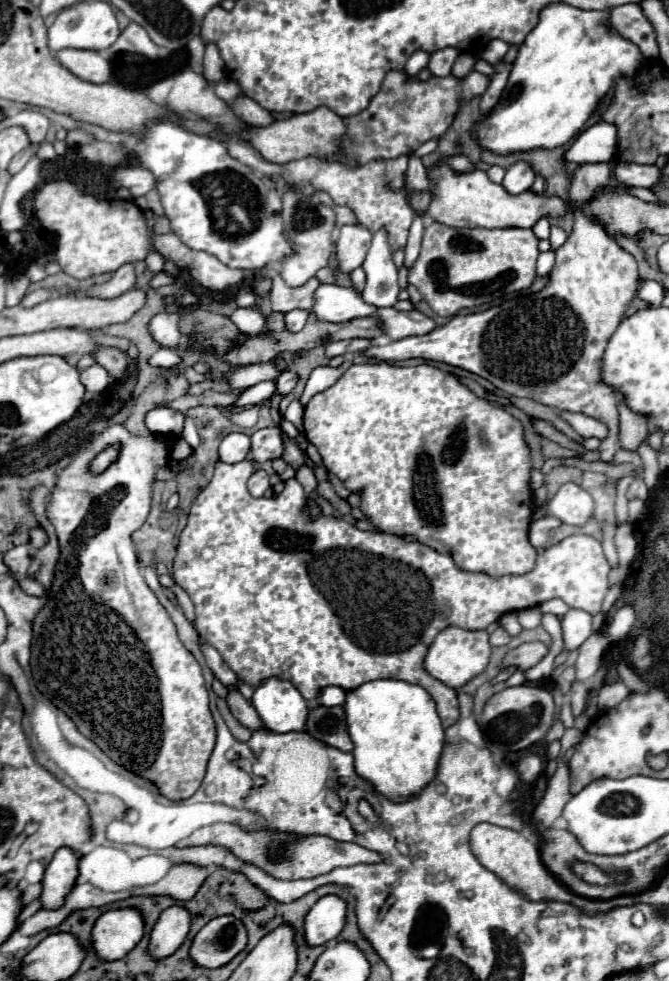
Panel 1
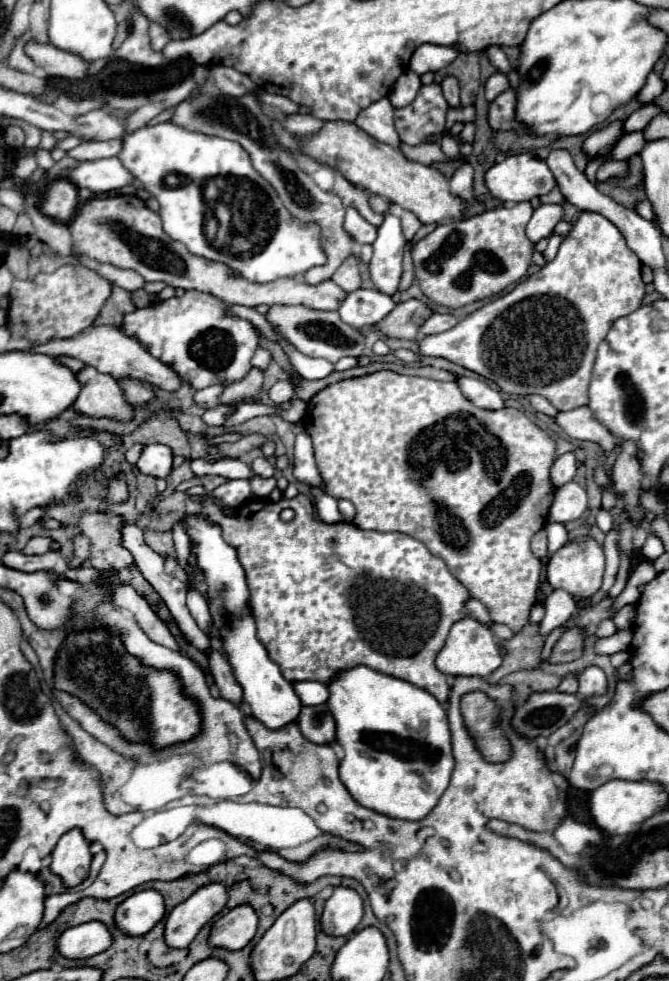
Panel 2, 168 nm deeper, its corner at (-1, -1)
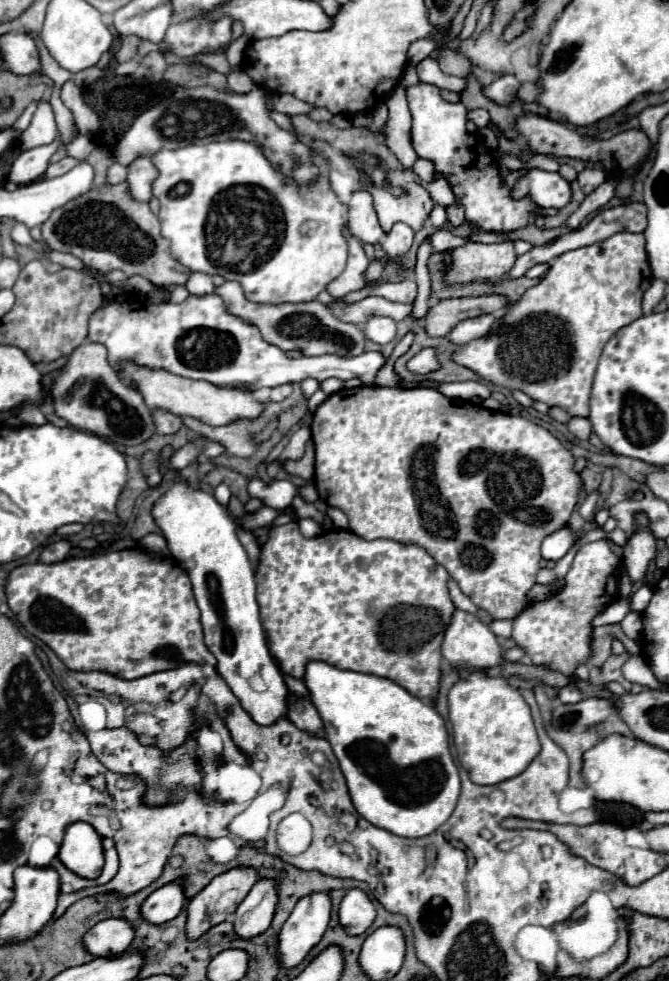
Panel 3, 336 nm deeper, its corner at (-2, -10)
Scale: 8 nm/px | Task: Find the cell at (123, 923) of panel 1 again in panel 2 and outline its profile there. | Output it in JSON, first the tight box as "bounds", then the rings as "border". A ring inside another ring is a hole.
{"bounds":[116,889,166,935],"border":[[[154,889],[138,891],[130,895],[124,903],[120,903],[116,911],[116,925],[128,935],[144,935],[148,933],[166,913],[162,893]]]}

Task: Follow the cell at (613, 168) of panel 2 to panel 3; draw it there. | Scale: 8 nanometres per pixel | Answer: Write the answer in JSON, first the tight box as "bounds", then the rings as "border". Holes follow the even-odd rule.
{"bounds":[577,168,607,194],"border":[[[585,168],[583,172],[579,172],[577,180],[579,180],[581,190],[583,190],[585,194],[591,194],[601,182],[607,180],[607,174],[605,174],[603,170],[597,170],[597,168]]]}

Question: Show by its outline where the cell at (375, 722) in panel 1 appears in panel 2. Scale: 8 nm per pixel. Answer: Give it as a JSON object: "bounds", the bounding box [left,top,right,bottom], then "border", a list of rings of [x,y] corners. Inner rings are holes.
{"bounds":[326,665,454,821],"border":[[[366,665],[338,671],[328,683],[328,693],[326,705],[336,721],[336,743],[344,749],[344,757],[340,759],[340,781],[348,793],[362,807],[390,819],[422,821],[436,807],[438,797],[446,791],[454,771],[451,733],[444,707],[428,691],[404,679],[378,673]],[[422,723],[428,727],[426,735],[408,731],[408,727],[418,729]]]}

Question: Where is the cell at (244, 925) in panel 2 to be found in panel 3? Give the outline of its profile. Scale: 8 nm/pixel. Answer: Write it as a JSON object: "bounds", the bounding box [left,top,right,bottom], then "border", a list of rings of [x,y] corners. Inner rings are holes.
{"bounds":[233,880,277,940],"border":[[[257,880],[251,892],[245,896],[245,900],[235,910],[233,928],[237,936],[249,940],[253,936],[259,936],[271,926],[273,914],[277,906],[277,886],[273,880]]]}

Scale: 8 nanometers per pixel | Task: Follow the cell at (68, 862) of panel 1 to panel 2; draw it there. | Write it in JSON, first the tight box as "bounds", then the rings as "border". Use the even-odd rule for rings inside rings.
{"bounds":[50,829,92,887],"border":[[[70,829],[56,843],[52,851],[50,869],[62,877],[64,885],[74,887],[88,877],[90,863],[92,863],[90,843],[86,841],[80,829]]]}

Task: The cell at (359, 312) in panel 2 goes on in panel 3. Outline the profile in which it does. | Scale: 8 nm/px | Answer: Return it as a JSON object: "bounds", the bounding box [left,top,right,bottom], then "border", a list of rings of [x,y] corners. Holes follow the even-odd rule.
{"bounds":[365,316,395,344],"border":[[[369,316],[365,322],[365,336],[377,344],[387,344],[395,338],[395,322],[387,316]]]}

